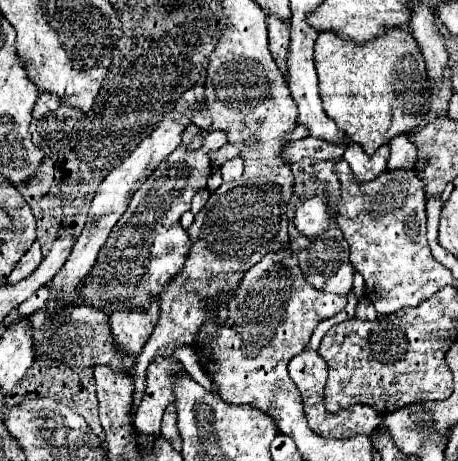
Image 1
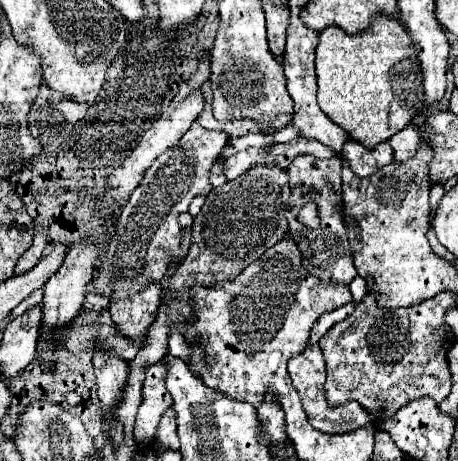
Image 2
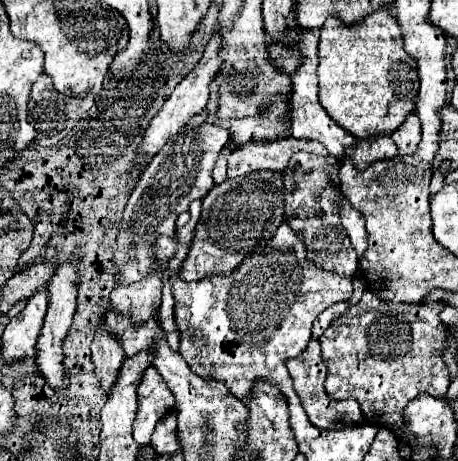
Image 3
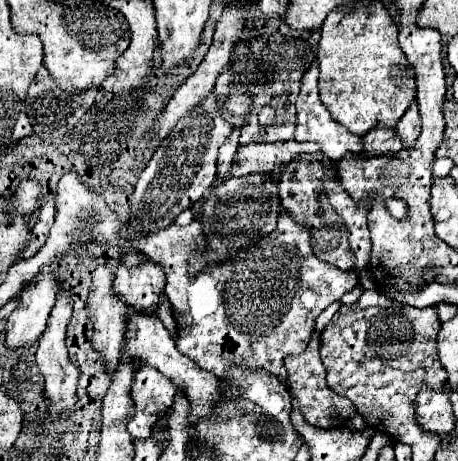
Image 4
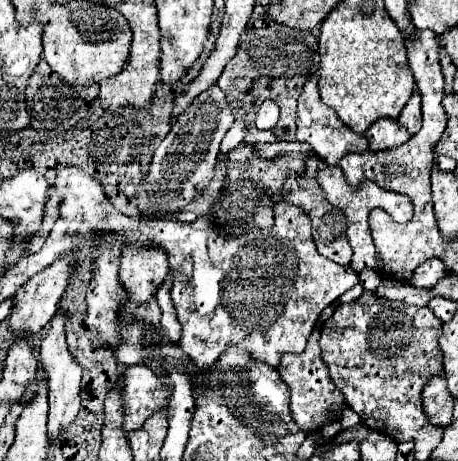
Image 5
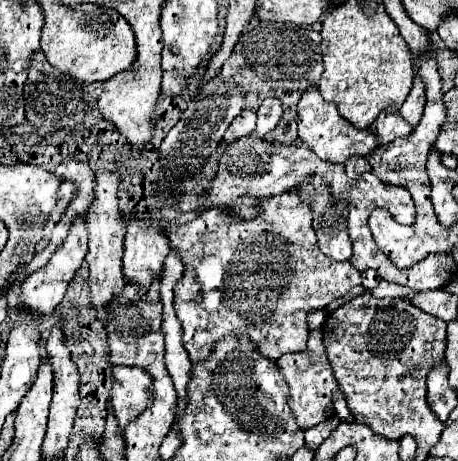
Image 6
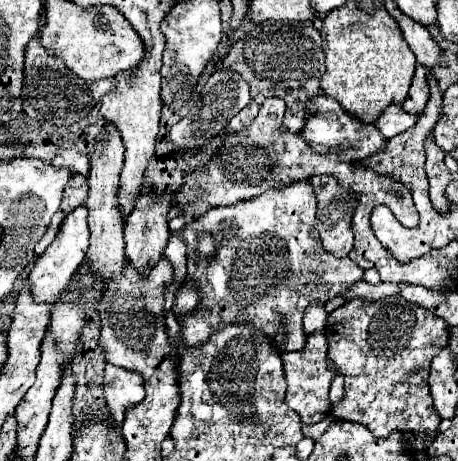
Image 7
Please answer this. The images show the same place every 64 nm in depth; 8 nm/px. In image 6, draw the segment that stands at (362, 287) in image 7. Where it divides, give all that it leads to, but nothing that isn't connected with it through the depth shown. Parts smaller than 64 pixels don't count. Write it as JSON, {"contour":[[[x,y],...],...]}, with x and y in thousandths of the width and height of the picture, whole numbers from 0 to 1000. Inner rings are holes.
{"contour":[[[838,607],[821,625],[795,629],[795,633],[817,642],[817,646],[882,646],[882,651],[895,651],[908,638],[904,629],[891,629],[873,616],[852,616],[852,612],[838,612]]]}

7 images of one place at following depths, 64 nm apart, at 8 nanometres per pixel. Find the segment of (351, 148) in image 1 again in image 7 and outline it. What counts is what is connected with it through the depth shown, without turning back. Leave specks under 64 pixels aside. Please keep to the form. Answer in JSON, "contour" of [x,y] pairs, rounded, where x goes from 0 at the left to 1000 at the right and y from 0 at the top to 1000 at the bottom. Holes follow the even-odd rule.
{"contour":[[[852,226],[830,256],[821,260],[821,273],[830,278],[834,295],[843,304],[852,304],[865,291],[878,291],[882,282],[891,282],[895,273],[904,273],[913,260],[913,252],[904,252],[900,243],[886,243],[873,226]]]}

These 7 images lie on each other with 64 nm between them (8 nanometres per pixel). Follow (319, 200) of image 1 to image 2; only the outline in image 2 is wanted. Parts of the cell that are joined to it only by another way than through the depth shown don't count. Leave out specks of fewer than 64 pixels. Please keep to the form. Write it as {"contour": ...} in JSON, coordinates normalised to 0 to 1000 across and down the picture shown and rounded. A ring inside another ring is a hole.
{"contour":[[[668,443],[668,451],[655,460],[655,482],[677,497],[694,495],[697,466],[690,443]]]}

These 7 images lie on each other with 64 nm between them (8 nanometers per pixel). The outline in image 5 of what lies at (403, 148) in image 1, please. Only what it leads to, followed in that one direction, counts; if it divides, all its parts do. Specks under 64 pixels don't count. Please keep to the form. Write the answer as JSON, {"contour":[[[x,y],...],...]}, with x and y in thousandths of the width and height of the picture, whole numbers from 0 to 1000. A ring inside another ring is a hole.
{"contour":[[[904,195],[891,226],[878,234],[878,243],[869,252],[869,265],[895,291],[908,291],[917,282],[917,269],[921,269],[921,208],[917,208],[913,195]]]}

